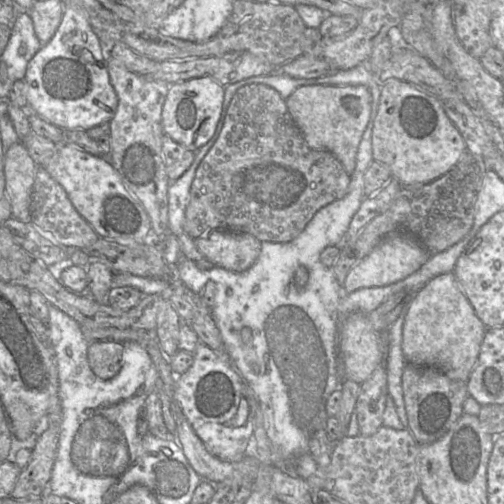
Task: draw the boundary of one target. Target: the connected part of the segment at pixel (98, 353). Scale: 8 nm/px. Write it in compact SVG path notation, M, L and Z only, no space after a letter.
M90 341L87 358L92 372L102 380L114 378L123 366L124 345L115 341Z

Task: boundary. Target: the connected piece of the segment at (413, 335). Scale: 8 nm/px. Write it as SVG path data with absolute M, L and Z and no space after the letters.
M454 272L436 276L408 299L402 338L406 365L434 367L450 379L467 381L477 363L487 329L476 315Z

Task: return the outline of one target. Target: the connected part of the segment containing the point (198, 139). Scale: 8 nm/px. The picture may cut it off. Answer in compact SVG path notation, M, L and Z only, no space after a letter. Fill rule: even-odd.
M208 76L171 85L162 110L165 135L197 151L214 136L222 113L224 94L225 87Z

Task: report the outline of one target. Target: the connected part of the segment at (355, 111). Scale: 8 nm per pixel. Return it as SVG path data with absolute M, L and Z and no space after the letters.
M308 85L298 88L287 100L288 111L312 149L331 152L351 176L358 147L371 114L372 95L364 85Z

